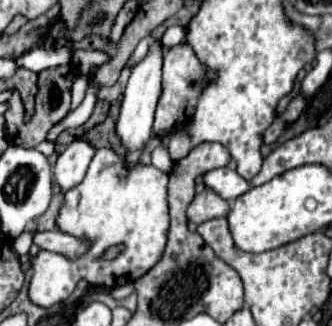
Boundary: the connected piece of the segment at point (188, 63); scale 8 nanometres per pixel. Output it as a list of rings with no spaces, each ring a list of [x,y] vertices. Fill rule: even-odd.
[[[177,44],[169,48],[163,56],[163,76],[161,76],[161,96],[157,102],[157,112],[155,112],[155,124],[153,132],[157,138],[169,138],[173,134],[185,132],[193,124],[193,114],[197,108],[197,100],[201,92],[211,84],[213,72],[195,56],[193,48],[189,44]]]

